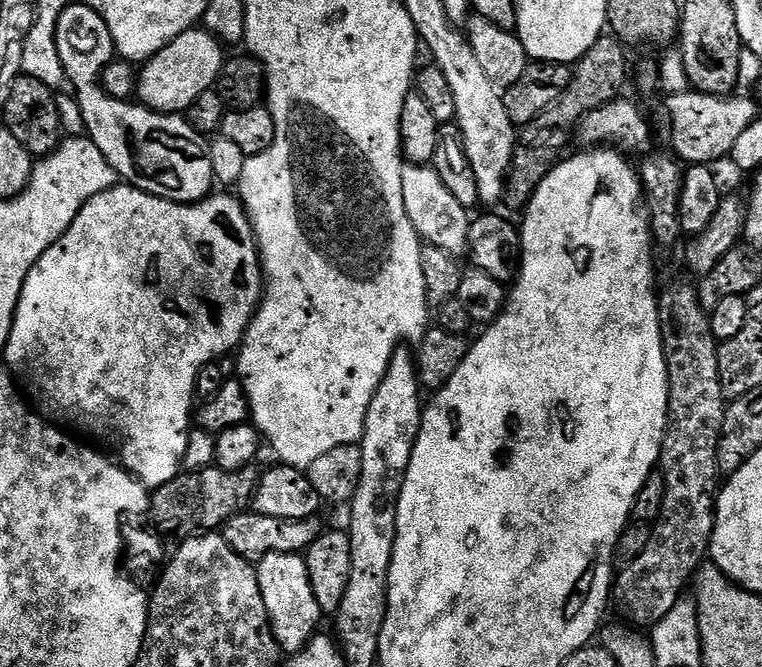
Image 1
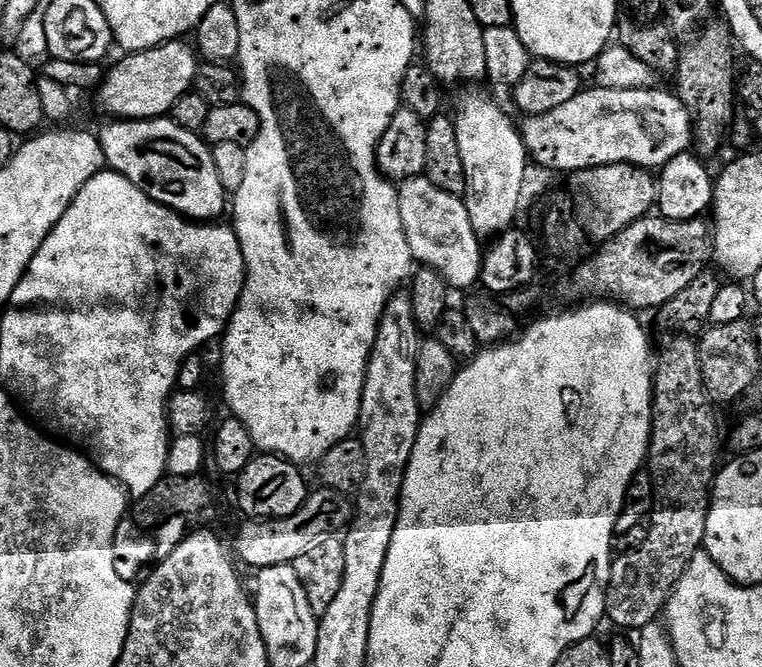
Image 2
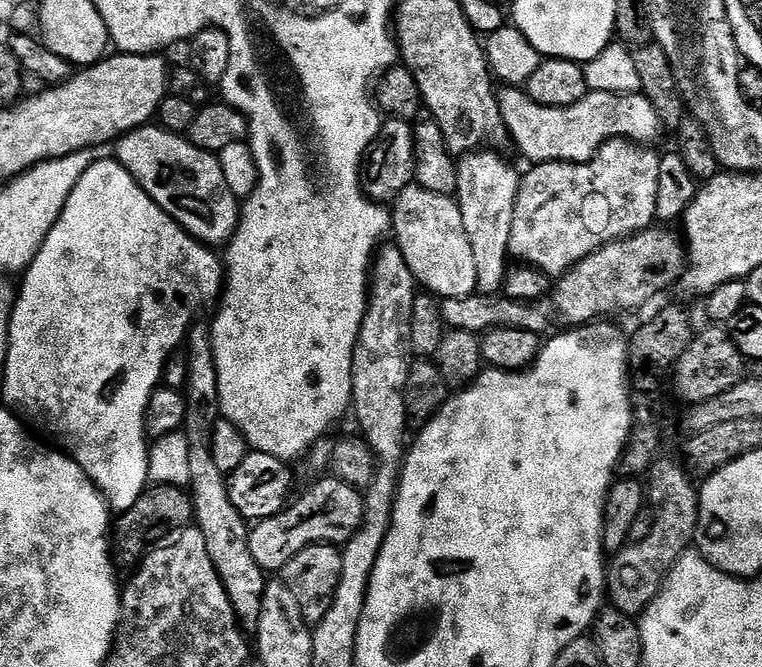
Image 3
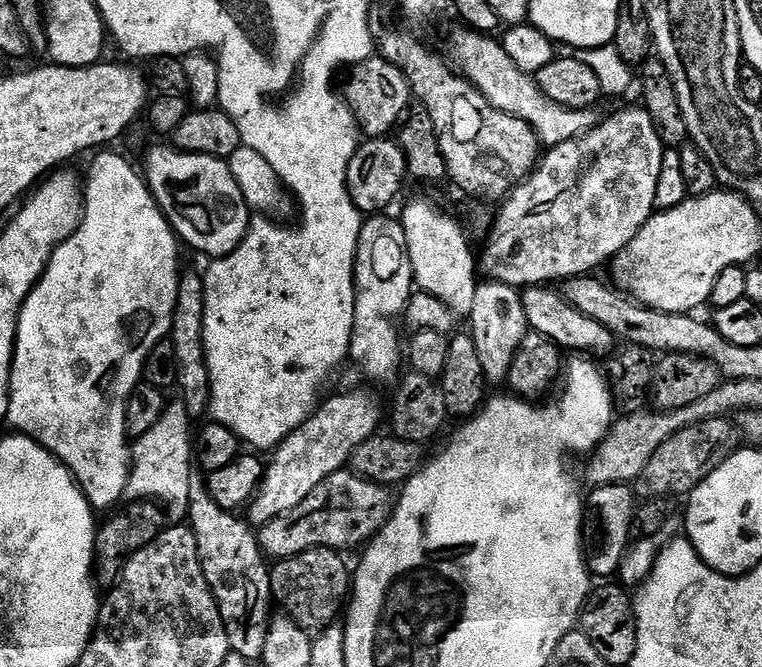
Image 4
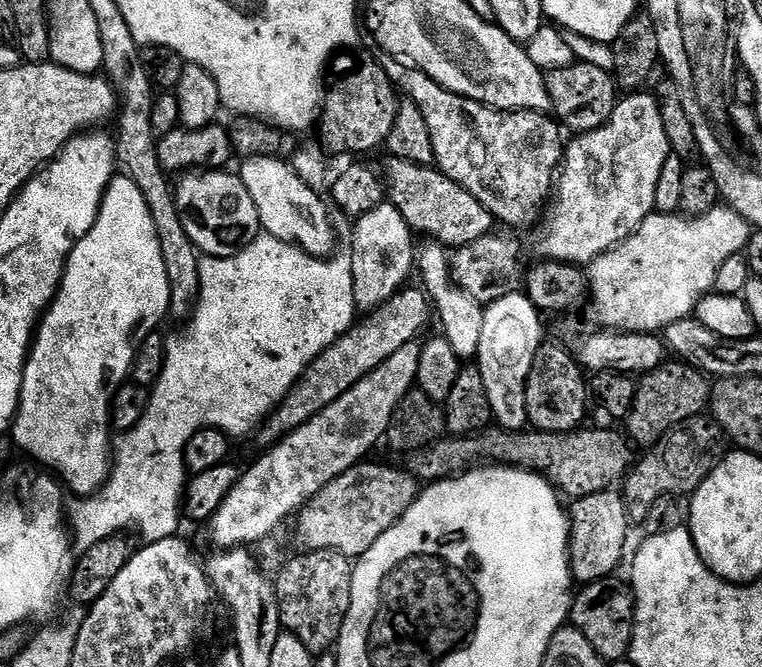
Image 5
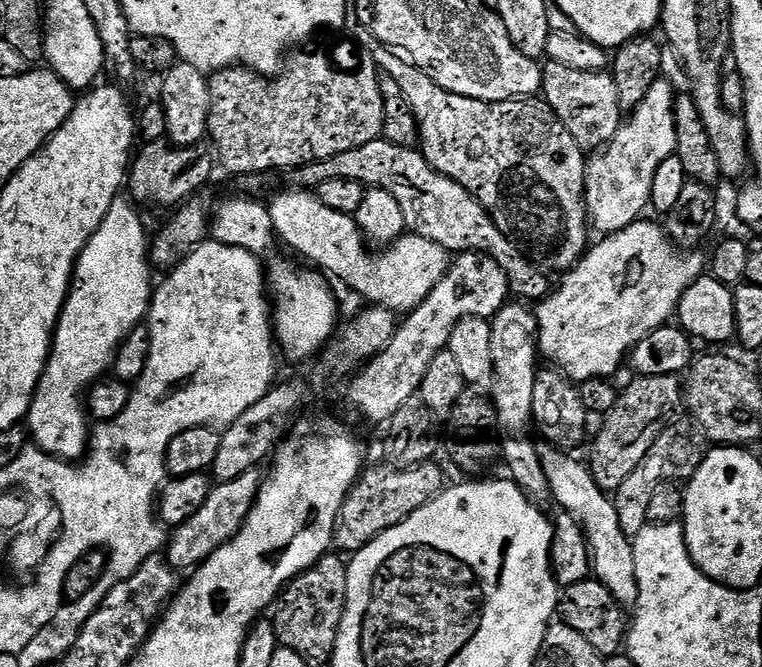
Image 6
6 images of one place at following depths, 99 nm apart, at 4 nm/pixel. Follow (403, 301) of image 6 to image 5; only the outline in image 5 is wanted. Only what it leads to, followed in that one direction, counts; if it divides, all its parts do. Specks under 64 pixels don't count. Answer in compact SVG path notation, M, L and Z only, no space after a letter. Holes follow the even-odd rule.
M277 155L275 156L249 156L247 159L243 161L244 165L241 166L240 169L238 169L238 175L240 177L240 180L244 185L246 186L246 190L250 190L250 198L254 202L254 210L258 210L258 218L260 219L260 226L261 229L267 235L273 236L274 238L278 238L282 242L286 242L287 244L293 244L295 248L300 248L303 252L306 254L310 254L311 256L318 256L321 258L328 258L333 255L337 251L336 248L336 232L334 229L332 229L332 216L330 213L328 213L329 205L326 203L324 205L324 200L322 197L320 197L321 193L317 191L317 189L312 188L308 185L305 180L303 180L302 177L299 176L299 174L296 172L295 167L291 163L288 164L284 160L280 160Z

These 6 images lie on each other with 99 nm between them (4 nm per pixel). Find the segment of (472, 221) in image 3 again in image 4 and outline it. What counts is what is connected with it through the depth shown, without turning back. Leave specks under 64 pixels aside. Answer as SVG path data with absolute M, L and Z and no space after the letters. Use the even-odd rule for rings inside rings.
M498 280L477 283L474 294L474 310L470 317L470 335L477 347L479 361L487 379L509 379L514 358L528 339L529 327L521 293L515 288L501 284Z

